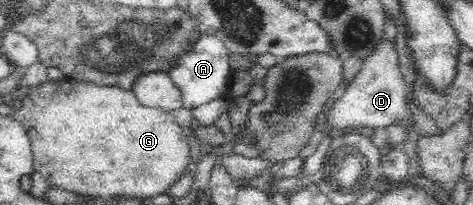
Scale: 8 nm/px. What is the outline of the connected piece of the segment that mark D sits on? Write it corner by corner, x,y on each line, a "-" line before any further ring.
384,35
384,38
379,41
379,45
364,59
359,73
352,79
344,94
335,100
326,118
327,123
335,131
359,126
375,130
382,127
387,128
395,123
408,129
402,148
408,155
410,175
408,182
411,182
415,177
419,177
421,171
419,158
415,152
416,141
421,134
417,133
417,130
411,126
414,119
412,119
408,108
405,89
405,79
399,68
396,45
388,41

